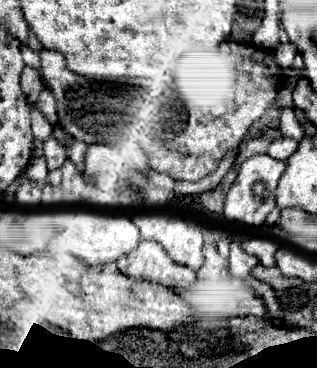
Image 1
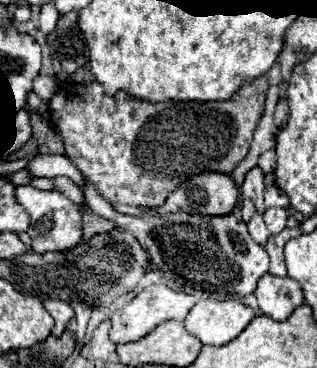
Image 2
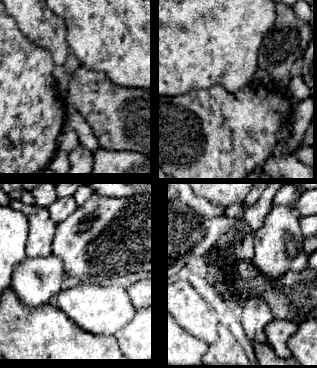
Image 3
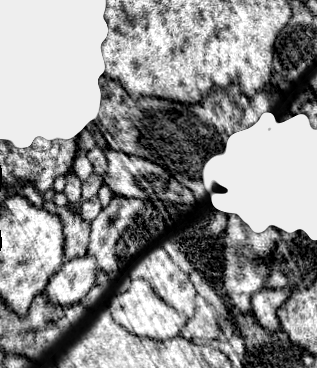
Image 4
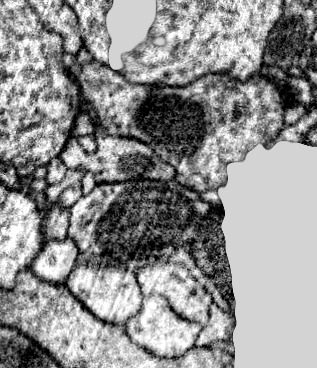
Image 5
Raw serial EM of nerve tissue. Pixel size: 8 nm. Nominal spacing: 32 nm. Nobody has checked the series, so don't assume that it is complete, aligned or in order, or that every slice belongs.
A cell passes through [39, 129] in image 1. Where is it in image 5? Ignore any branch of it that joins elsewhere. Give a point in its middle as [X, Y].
[82, 126]

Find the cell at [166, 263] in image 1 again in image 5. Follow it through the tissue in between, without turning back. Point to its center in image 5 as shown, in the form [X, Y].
[156, 328]

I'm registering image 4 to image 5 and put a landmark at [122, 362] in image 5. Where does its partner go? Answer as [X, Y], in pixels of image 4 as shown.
[100, 338]

